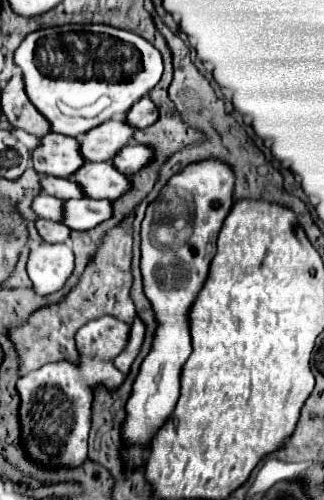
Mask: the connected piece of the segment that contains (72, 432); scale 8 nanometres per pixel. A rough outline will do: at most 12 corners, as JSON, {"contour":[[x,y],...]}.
{"contour":[[115,317],[75,339],[79,367],[17,381],[21,443],[49,467],[85,461],[93,387],[115,389],[129,339]]}

